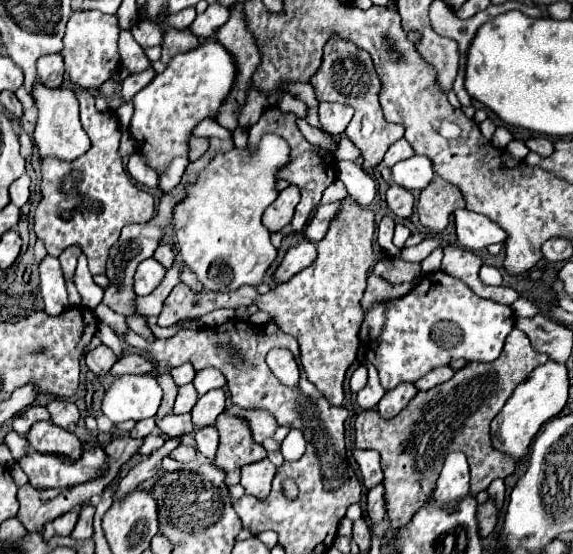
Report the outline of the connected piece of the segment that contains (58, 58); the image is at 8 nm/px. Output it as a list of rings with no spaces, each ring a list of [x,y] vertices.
[[[60,53],[44,55],[38,59],[38,81],[46,87],[60,87],[64,81],[64,61]]]

